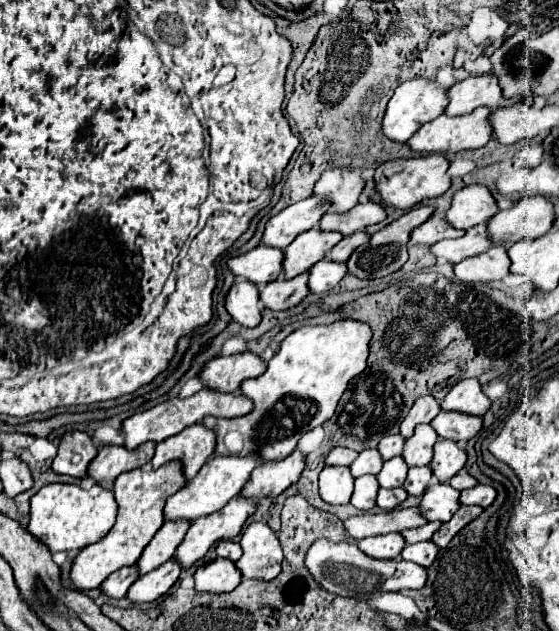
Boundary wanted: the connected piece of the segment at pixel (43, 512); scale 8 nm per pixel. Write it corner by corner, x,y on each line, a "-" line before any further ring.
46,484
42,486
32,498
30,498
30,522
28,522
28,530
42,540
50,552
58,552
58,550
80,550
96,540
100,540
100,536
104,536
116,522
116,512
118,512
118,502
112,494
112,490
102,488
100,484
94,484
90,490
84,490
80,486
74,484

